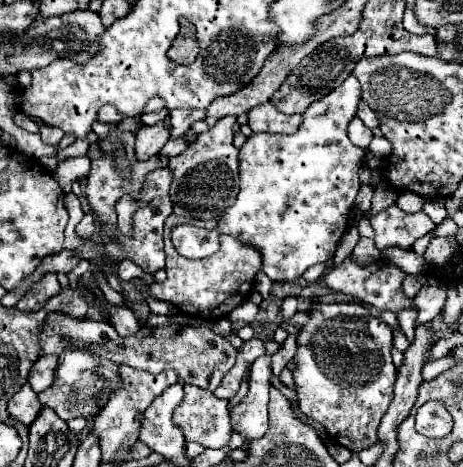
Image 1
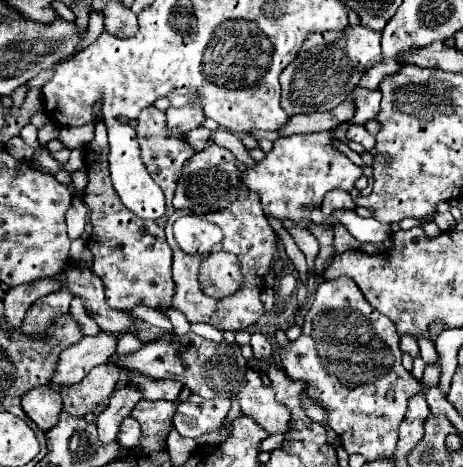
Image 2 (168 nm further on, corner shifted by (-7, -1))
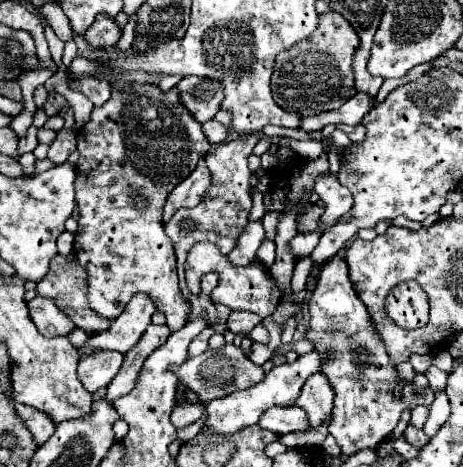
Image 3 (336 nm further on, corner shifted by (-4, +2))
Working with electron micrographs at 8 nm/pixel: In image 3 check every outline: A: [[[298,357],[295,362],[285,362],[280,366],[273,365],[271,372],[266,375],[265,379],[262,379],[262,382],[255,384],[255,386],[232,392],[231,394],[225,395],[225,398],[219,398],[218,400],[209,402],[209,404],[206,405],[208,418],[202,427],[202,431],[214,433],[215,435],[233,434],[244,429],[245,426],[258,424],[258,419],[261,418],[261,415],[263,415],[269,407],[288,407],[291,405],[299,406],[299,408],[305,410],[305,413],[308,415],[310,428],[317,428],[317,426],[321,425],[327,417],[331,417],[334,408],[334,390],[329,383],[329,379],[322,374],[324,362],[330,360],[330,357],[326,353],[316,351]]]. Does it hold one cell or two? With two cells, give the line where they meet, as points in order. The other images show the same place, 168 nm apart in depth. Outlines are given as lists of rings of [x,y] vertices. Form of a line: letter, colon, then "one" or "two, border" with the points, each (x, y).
A: two, border (321, 372), (313, 373), (300, 387), (299, 394), (295, 400), (296, 404)

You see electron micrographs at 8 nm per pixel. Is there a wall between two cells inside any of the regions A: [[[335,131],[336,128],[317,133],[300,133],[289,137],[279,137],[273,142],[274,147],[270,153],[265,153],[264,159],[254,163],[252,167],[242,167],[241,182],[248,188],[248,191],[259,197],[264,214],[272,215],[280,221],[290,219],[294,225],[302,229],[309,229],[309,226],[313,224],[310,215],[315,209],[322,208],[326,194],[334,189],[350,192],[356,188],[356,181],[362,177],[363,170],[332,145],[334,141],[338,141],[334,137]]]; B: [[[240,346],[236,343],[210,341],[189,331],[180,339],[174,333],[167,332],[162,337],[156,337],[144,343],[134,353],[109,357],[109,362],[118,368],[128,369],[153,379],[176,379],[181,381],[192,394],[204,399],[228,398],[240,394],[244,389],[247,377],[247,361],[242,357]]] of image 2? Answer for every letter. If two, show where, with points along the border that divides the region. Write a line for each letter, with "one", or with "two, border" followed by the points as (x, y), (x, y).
A: one
B: one

